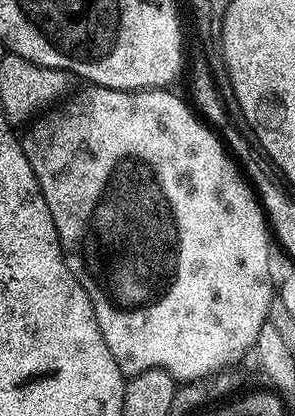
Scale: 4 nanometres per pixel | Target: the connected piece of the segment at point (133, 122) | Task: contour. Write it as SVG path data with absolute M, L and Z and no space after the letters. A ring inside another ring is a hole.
M84 86L67 100L35 117L23 129L22 143L26 162L30 162L34 178L38 178L42 198L46 198L46 206L50 208L50 218L54 218L66 266L70 274L78 278L82 290L86 290L94 306L94 318L98 318L98 330L102 330L102 338L106 338L106 346L110 346L110 354L114 354L114 362L118 362L125 377L131 378L146 370L161 368L178 382L197 380L239 365L239 360L255 349L258 334L262 326L268 323L270 302L274 297L272 248L268 245L270 224L257 193L230 155L225 141L193 111L184 96L175 96L172 90L163 88L123 92L113 88Z

